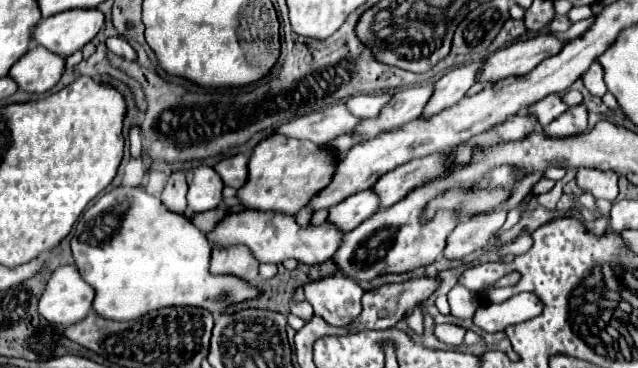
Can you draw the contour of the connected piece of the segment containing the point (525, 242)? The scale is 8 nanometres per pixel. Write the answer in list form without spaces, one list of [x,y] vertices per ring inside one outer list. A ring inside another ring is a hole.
[[[523,230],[513,244],[504,246],[498,250],[498,260],[504,260],[504,256],[513,254],[514,256],[526,253],[532,246],[531,233]]]

